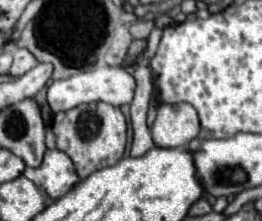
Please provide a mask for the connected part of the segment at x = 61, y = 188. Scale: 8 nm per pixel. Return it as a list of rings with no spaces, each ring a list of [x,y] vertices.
[[[58,149],[46,151],[42,167],[26,167],[24,175],[42,187],[52,199],[64,197],[80,181],[70,157]]]

